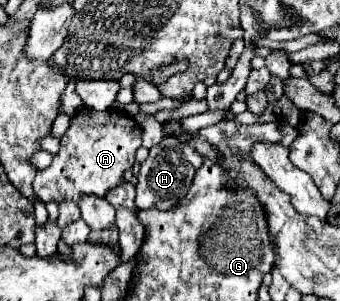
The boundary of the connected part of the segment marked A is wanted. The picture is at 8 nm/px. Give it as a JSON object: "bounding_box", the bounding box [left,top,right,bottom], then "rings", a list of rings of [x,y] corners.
{"bounding_box":[33,109,141,203],"rings":[[[81,109],[71,119],[71,127],[61,137],[61,149],[53,157],[49,169],[37,171],[33,181],[33,191],[47,201],[73,199],[79,203],[81,195],[99,195],[103,197],[109,189],[123,183],[123,173],[133,167],[135,153],[141,147],[141,127],[123,111],[93,111]]]}

